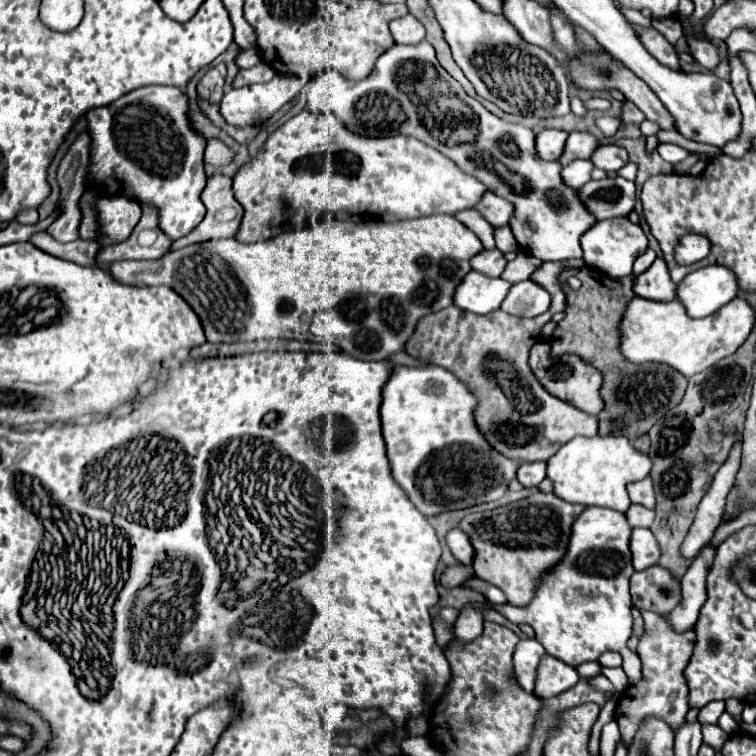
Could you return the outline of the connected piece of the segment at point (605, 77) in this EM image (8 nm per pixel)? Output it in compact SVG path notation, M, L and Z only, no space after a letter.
M585 52L579 58L571 58L569 60L569 70L573 76L573 82L579 88L589 88L589 90L611 90L617 88L623 92L625 100L633 102L651 122L657 122L661 130L675 130L675 120L671 120L671 114L667 112L667 108L663 108L663 104L659 104L659 98L655 96L655 92L651 92L651 88L637 78L629 68L625 68L621 62L617 60L609 60L605 56L587 56Z

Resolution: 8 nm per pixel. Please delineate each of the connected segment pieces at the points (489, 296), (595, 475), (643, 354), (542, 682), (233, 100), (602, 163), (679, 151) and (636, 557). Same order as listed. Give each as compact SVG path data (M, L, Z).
M471 270L455 290L453 304L473 314L489 314L497 310L507 296L511 284L501 278L489 278Z
M577 436L569 440L555 456L547 460L547 478L553 482L553 494L575 504L583 506L601 506L617 512L629 508L627 482L641 480L649 474L651 460L647 454L633 450L631 442L623 436Z
M635 296L627 304L621 326L619 326L619 332L621 332L619 350L633 364L659 362L659 364L667 364L667 366L675 368L677 372L681 372L683 376L691 378L691 376L703 372L705 368L713 366L721 358L733 354L747 340L747 336L753 328L753 322L755 322L755 312L741 298L731 300L729 304L719 308L719 312L715 312L707 318L693 320L685 314L679 300L653 302L653 300Z
M545 654L539 668L537 668L537 684L535 696L539 698L553 698L579 682L579 674L573 666Z
M277 74L267 84L253 84L253 86L237 88L237 90L225 94L221 104L219 104L219 112L221 112L221 116L225 118L227 124L233 124L237 128L241 128L241 126L257 126L257 124L269 120L283 104L287 104L297 92L301 92L301 88L303 88L303 82L297 76Z
M603 144L593 152L591 162L595 164L595 168L605 170L607 174L615 174L619 168L623 168L629 162L629 158L623 148L615 144Z
M659 144L659 146L657 146L657 152L659 152L661 158L667 160L669 164L677 164L677 162L685 160L687 156L691 156L689 150L681 148L681 146L677 146L677 144Z
M633 528L631 534L631 560L635 570L645 570L659 560L659 546L655 536L647 528Z

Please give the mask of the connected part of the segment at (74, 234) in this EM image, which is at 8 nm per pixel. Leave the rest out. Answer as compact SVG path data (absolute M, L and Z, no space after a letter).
M59 204L59 208L61 216L47 228L47 232L63 244L73 242L79 238L79 208L75 208L75 204Z

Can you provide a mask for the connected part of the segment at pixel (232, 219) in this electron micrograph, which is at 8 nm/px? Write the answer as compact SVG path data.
M225 174L209 176L207 184L201 192L201 202L207 208L203 222L197 228L193 228L191 234L175 240L171 244L171 250L179 250L179 248L195 244L195 242L229 238L237 232L239 222L243 218L243 208L233 198L229 176L225 176Z

